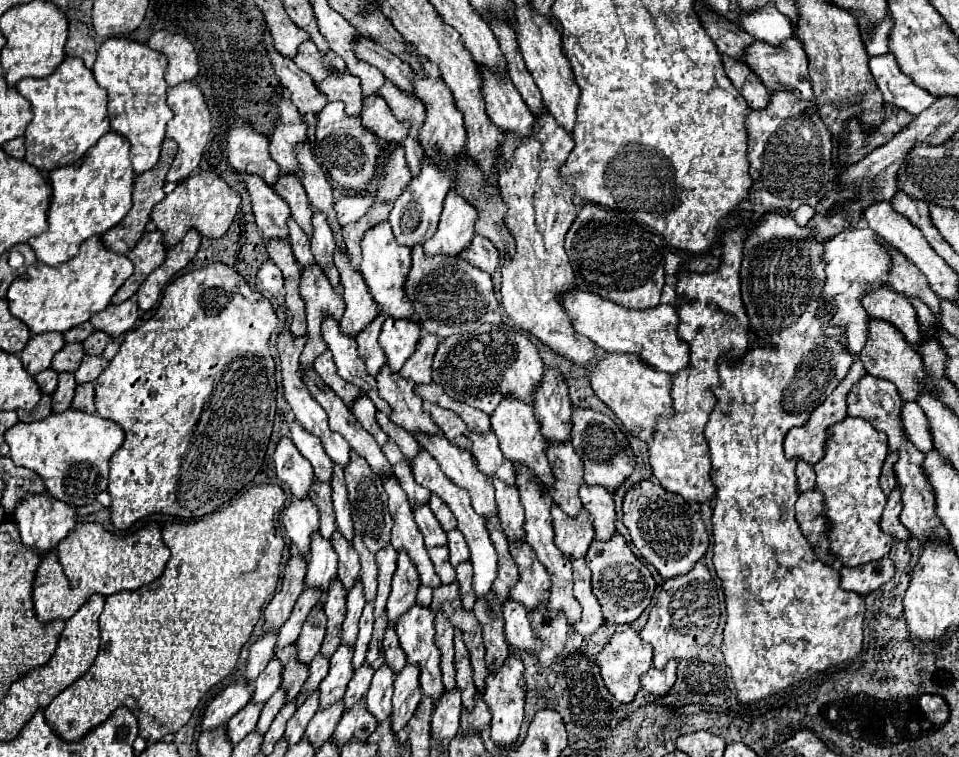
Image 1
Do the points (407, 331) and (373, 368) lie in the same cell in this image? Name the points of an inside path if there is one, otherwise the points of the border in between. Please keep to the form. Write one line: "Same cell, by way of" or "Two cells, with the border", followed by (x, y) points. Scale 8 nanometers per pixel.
Two cells, with the border (386, 367), (386, 356), (381, 346), (379, 346), (378, 337), (381, 328), (383, 327), (383, 322), (385, 322), (385, 320), (388, 317)

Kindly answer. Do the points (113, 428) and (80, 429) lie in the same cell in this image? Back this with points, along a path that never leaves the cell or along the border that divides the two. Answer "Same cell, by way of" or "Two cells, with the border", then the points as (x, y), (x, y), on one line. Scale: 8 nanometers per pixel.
Same cell, by way of (111, 431)

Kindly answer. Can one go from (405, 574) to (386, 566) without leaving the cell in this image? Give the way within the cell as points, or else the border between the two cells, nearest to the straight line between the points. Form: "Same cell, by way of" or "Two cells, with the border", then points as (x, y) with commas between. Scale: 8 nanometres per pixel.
Two cells, with the border (386, 613), (387, 600), (392, 588), (392, 579), (395, 575), (395, 570), (397, 567), (398, 553)

